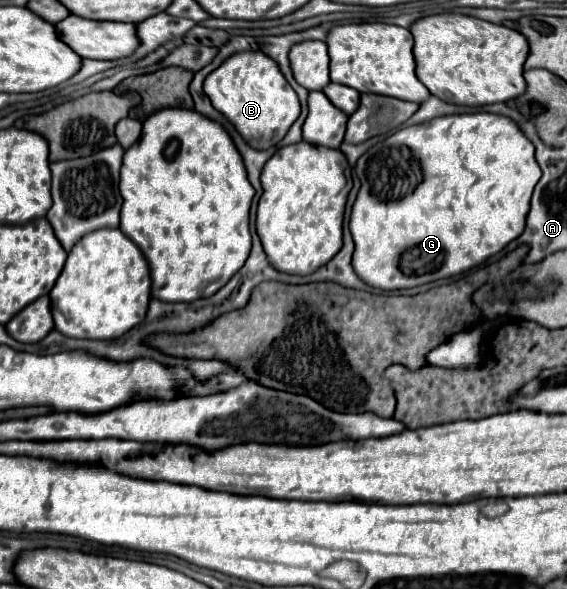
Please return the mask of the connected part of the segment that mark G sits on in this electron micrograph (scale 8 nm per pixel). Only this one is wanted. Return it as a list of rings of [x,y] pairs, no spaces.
[[[469,113],[469,115],[445,115],[435,117],[431,121],[425,121],[421,125],[399,129],[397,133],[389,135],[381,143],[373,145],[367,153],[363,153],[357,161],[357,175],[361,179],[361,189],[357,193],[357,199],[353,203],[349,229],[355,241],[355,253],[353,253],[353,267],[355,273],[371,287],[395,291],[395,289],[407,289],[417,287],[423,283],[431,283],[437,279],[447,279],[459,273],[465,273],[481,263],[485,263],[491,255],[499,253],[503,247],[507,247],[513,239],[517,239],[525,229],[525,217],[529,213],[529,199],[533,193],[533,187],[537,185],[541,177],[541,169],[535,161],[535,147],[525,137],[525,133],[519,129],[519,125],[503,115],[495,113]]]

